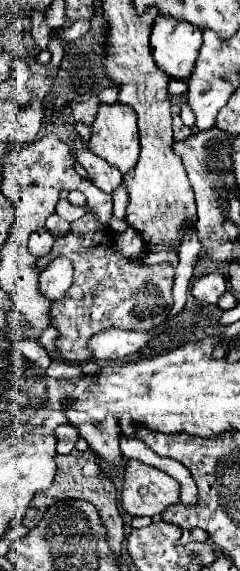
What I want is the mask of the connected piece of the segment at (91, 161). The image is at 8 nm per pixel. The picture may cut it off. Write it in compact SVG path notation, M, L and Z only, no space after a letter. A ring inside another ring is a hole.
M80 139L76 141L76 147L78 147L76 159L78 159L78 163L88 171L88 175L90 175L92 181L94 181L94 185L96 185L98 189L106 191L108 195L112 195L112 191L122 183L122 173L120 173L116 167L108 165L104 159L96 157L94 153L90 153Z

